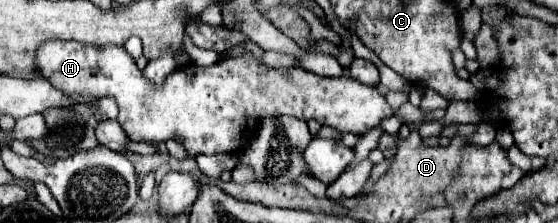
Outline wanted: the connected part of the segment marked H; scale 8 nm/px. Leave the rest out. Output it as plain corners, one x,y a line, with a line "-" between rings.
49,39
39,45
35,63
39,73
73,103
97,103
103,97
113,97
119,105
119,125
131,141
159,143
175,139
185,145
189,155
205,153
233,153
247,147
251,137
251,121
277,115
293,115
297,119
317,119
321,125
329,125
339,133
363,135
365,131
381,125
383,119
393,115
391,105
385,99
385,89
363,85
347,75
343,77
319,77
301,67
279,67
267,69
253,55
243,55
237,59
221,59
209,67
199,67
189,63
179,71
173,71
163,85
153,85
135,65
135,59
125,51
125,47
95,47
89,43

